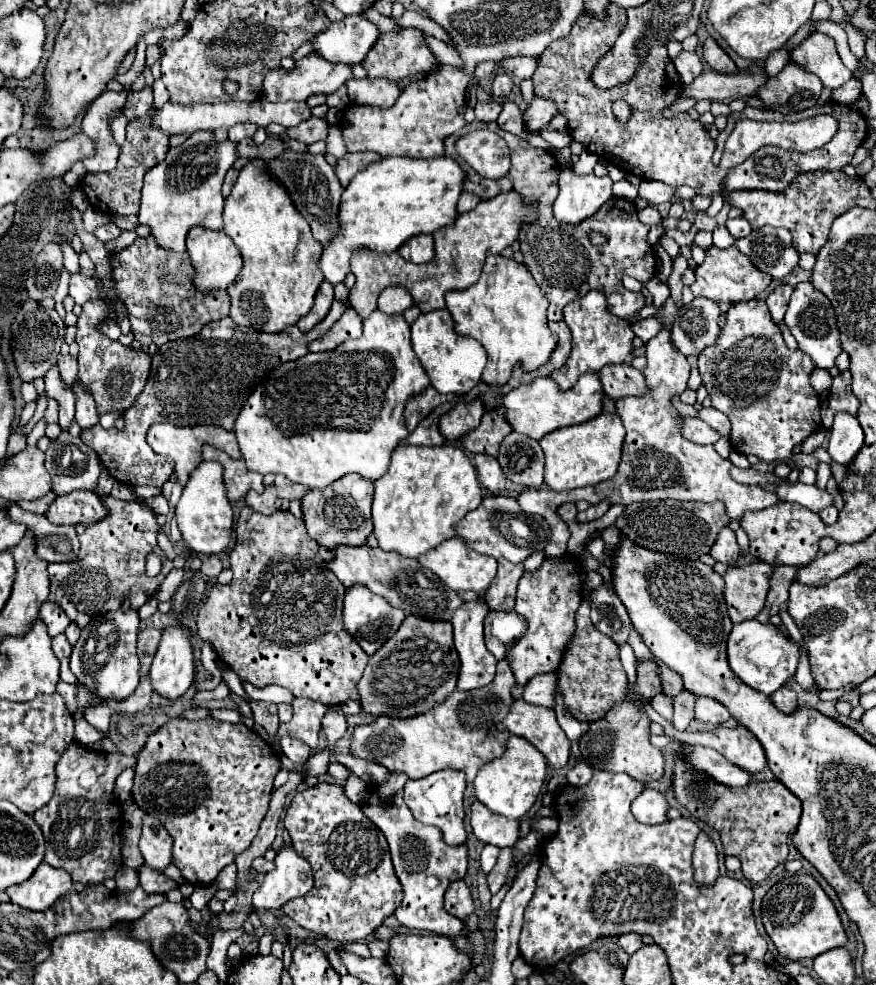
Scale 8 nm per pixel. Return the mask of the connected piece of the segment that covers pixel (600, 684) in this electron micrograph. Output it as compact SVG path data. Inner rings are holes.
M586 598L576 612L576 632L556 674L564 706L576 720L600 720L612 706L626 700L628 680L618 658L618 646L606 634L600 634L600 630L590 622L590 604Z

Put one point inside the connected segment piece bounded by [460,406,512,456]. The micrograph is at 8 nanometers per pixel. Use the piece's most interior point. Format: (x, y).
(486, 439)

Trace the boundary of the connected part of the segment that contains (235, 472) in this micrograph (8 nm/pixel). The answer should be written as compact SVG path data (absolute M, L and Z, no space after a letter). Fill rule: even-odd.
M204 446L202 448L202 458L204 460L216 460L218 464L222 464L222 468L224 468L224 484L226 484L226 492L228 492L230 502L242 498L248 490L256 490L256 492L264 490L262 474L248 470L244 466L242 458L232 460L226 452L222 452L222 450L214 448L214 446Z

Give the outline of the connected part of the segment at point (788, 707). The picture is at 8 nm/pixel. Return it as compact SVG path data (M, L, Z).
M782 688L782 690L776 690L770 700L774 702L774 706L786 714L794 714L794 710L798 708L798 698L796 698L796 692L790 690L790 688Z

